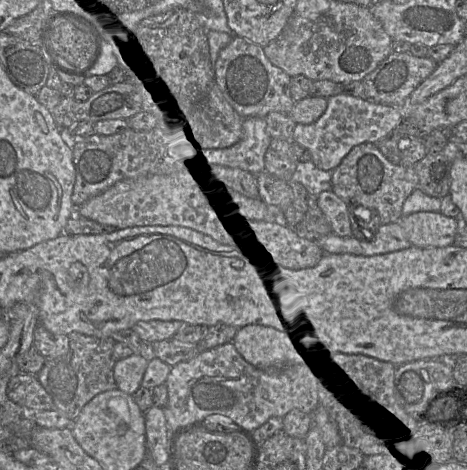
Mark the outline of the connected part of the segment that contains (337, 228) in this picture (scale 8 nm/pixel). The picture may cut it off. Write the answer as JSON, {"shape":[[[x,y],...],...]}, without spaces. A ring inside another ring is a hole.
{"shape":[[[332,190],[321,192],[316,197],[316,202],[325,215],[331,232],[341,236],[352,236],[347,204]]]}

